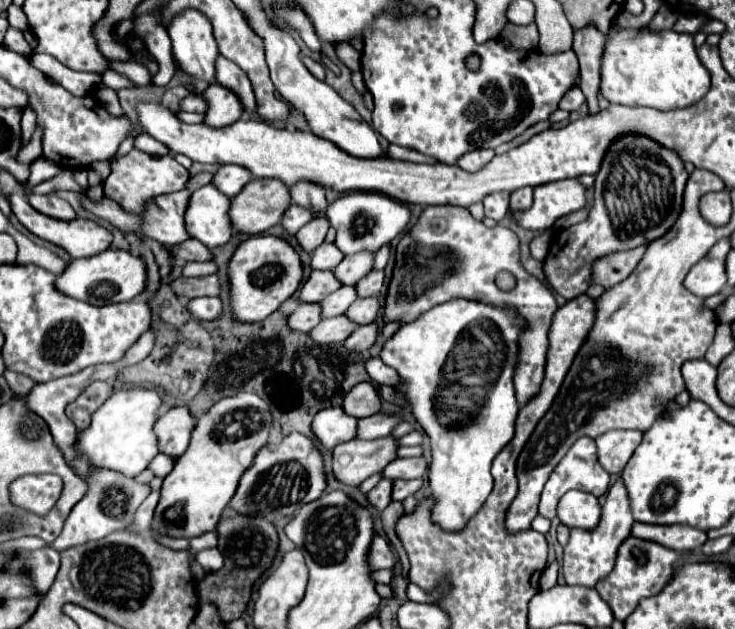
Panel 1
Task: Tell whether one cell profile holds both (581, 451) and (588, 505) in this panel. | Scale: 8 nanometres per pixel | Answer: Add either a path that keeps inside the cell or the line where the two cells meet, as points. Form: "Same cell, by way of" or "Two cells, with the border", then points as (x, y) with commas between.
Two cells, with the border (557, 516), (558, 502), (570, 490), (590, 493), (601, 499)

